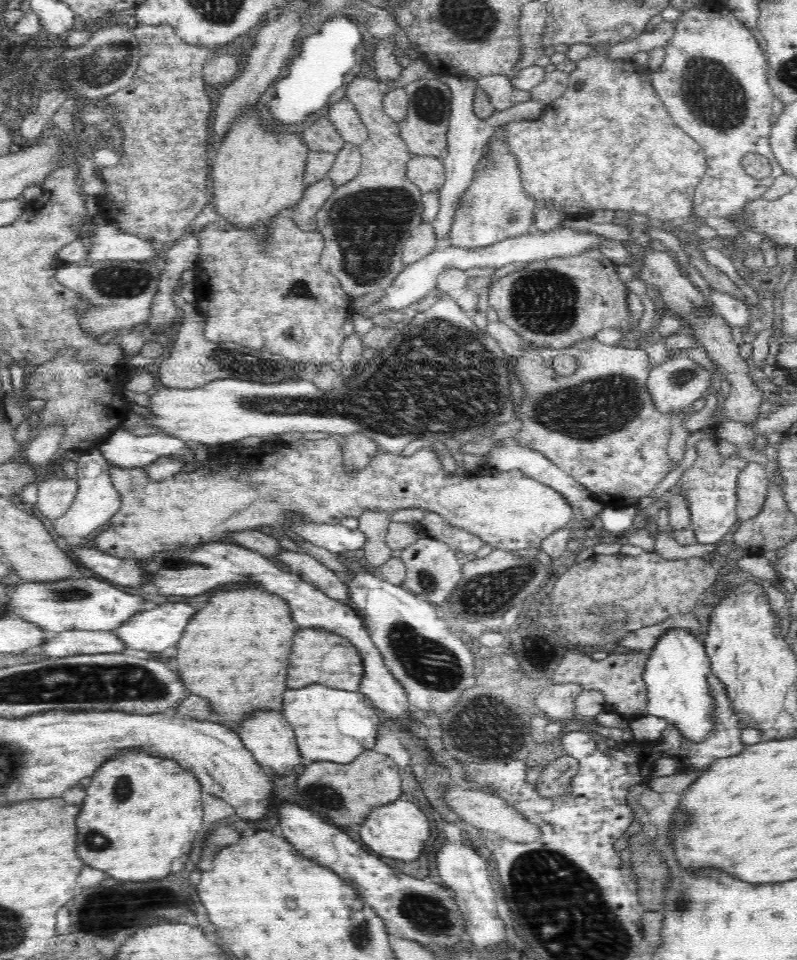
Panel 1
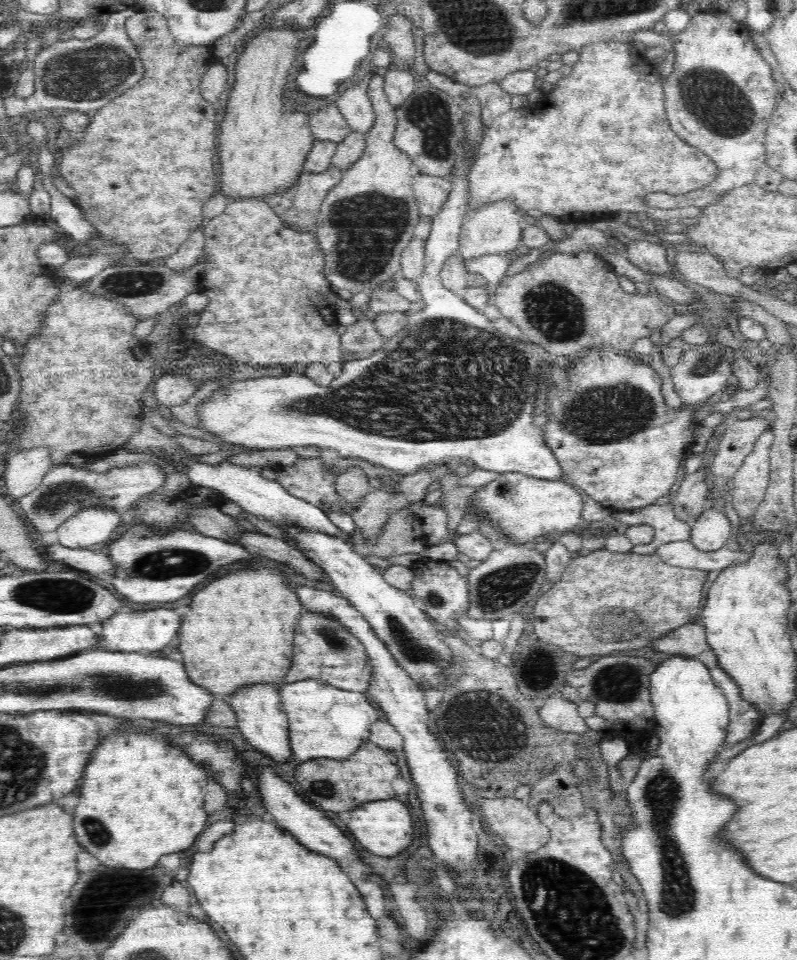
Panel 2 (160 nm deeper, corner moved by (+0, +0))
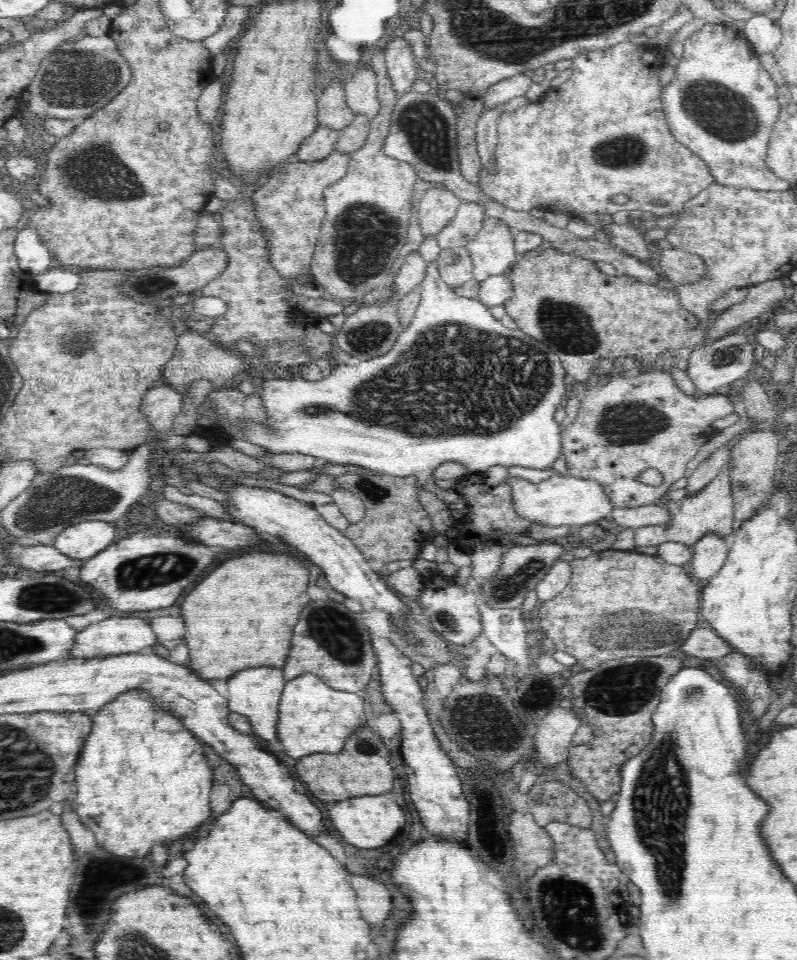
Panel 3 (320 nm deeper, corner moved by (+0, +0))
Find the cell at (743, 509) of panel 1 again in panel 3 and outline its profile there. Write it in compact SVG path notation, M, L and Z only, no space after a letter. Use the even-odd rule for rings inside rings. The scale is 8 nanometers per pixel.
M760 427L757 431L744 436L731 449L732 469L730 469L730 483L733 495L733 508L735 519L738 521L749 520L760 506L771 496L778 468L778 436L767 427Z

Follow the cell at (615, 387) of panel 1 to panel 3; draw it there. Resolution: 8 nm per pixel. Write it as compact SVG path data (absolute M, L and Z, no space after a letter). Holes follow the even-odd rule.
M648 371L627 374L627 377L619 374L610 378L607 375L598 377L597 380L602 378L602 382L598 382L592 390L585 391L575 421L560 432L562 453L568 466L567 475L592 480L604 486L605 494L615 508L638 508L660 502L672 484L685 479L688 462L716 434L714 421L734 413L735 407L723 391L702 396L686 395L668 372ZM649 468L662 474L664 482L660 486L646 486L640 482L640 474Z

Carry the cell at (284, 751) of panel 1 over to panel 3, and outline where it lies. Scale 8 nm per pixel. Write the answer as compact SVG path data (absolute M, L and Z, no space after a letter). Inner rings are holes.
M276 667L247 668L233 674L225 681L226 686L228 686L226 691L227 707L231 712L242 713L245 717L248 717L254 734L268 742L272 742L277 747L278 705L287 681L283 677L283 671Z

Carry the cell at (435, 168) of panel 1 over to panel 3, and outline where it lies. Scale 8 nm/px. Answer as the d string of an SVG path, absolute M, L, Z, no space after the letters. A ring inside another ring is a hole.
M428 189L417 200L418 222L423 236L435 237L456 216L462 202L449 189Z

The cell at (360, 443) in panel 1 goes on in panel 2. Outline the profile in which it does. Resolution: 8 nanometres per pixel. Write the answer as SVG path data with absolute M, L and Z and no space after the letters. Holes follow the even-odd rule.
M349 468L346 472L336 475L335 492L354 509L359 508L363 498L371 490L368 477L360 468Z

